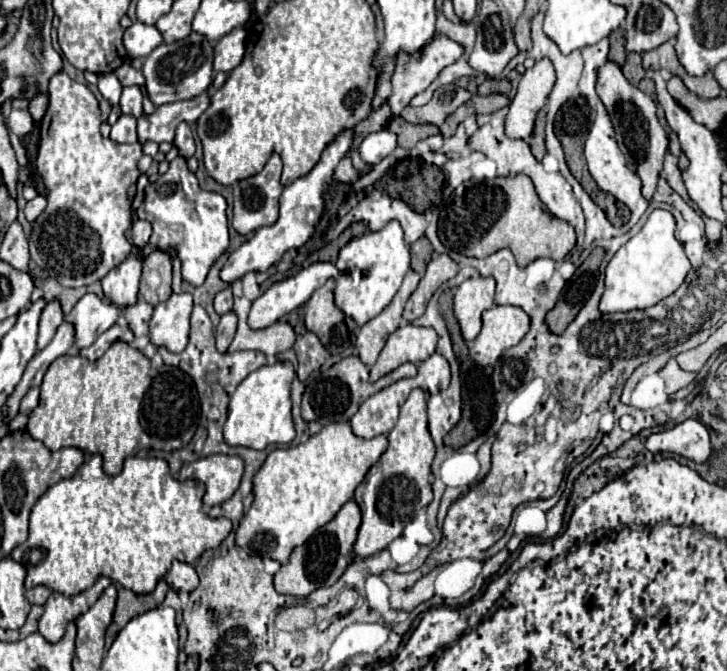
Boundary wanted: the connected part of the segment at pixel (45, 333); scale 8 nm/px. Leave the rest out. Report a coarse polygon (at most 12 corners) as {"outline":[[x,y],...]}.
{"outline":[[48,302],[40,316],[38,350],[56,334],[64,320],[58,302]]}

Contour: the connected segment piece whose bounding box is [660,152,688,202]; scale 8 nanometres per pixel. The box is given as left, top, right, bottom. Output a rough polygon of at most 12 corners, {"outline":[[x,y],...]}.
{"outline":[[664,156],[662,178],[688,202],[678,158]]}

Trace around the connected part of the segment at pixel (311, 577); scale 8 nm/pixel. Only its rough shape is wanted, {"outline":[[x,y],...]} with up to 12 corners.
{"outline":[[354,500],[274,576],[280,594],[306,598],[352,562]]}

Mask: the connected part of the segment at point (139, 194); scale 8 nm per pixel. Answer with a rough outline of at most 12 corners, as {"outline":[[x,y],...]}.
{"outline":[[146,174],[136,182],[136,196],[132,208],[136,210],[144,200],[144,190],[149,184]]}

